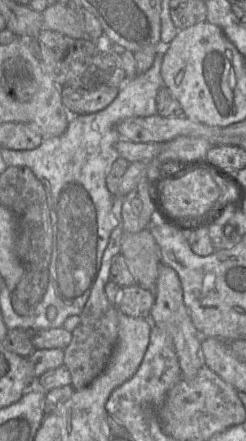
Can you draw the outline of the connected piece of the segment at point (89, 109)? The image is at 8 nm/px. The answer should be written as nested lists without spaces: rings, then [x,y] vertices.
[[[63,87],[62,102],[70,115],[91,114],[105,109],[117,97],[120,88],[105,87],[95,90]]]

